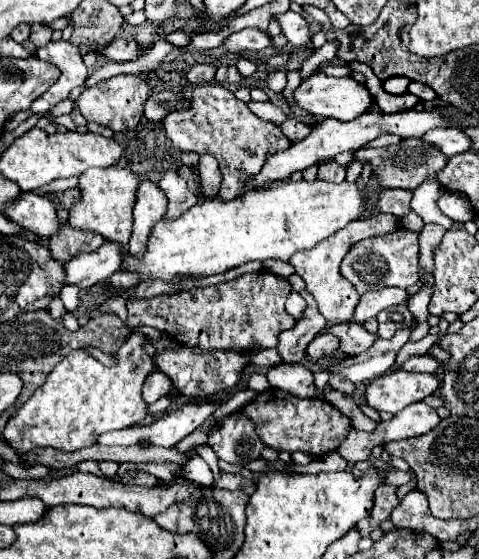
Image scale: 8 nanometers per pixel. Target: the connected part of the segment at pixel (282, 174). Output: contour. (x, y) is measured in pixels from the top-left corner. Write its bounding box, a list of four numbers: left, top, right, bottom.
[247,110,459,188]

